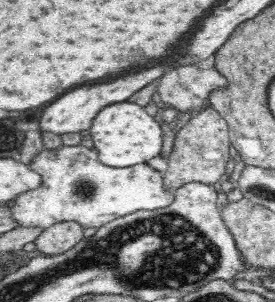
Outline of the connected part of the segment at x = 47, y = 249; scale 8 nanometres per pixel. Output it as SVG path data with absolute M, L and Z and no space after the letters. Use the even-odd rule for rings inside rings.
M76 221L56 223L44 229L34 244L47 256L59 255L75 247L84 238L83 230L84 227Z

